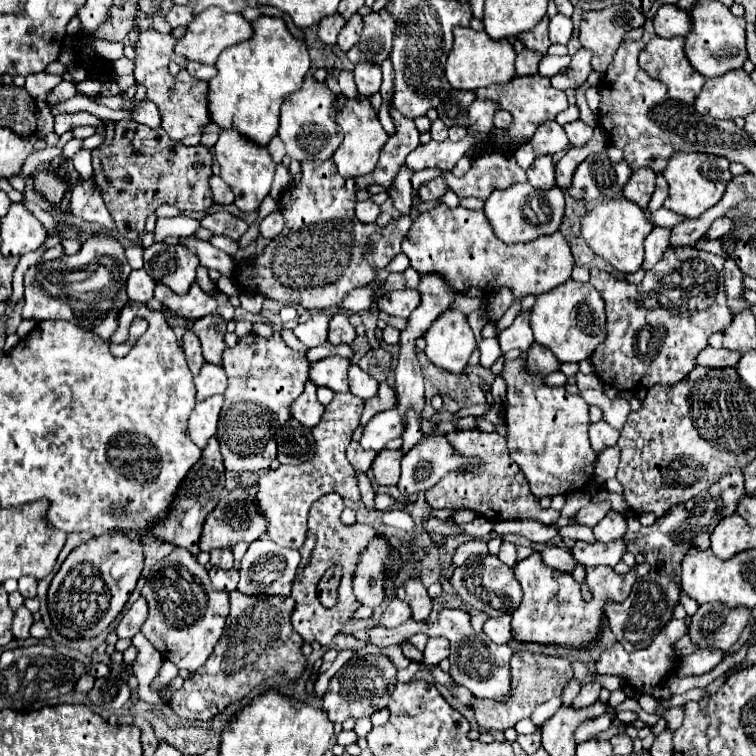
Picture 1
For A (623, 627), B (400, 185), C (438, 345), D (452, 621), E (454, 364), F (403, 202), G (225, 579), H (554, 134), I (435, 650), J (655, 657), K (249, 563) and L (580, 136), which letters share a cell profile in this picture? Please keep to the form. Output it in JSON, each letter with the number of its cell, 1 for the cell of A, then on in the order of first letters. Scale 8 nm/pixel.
{"A":1,"B":2,"C":3,"D":4,"E":3,"F":2,"G":5,"H":6,"I":7,"J":8,"K":9,"L":10}

